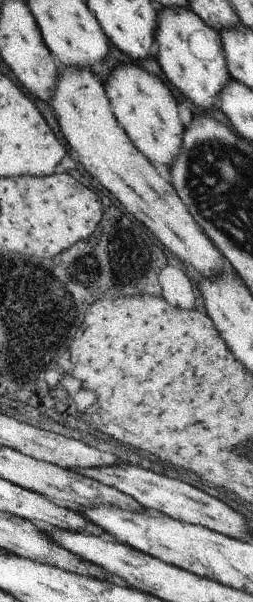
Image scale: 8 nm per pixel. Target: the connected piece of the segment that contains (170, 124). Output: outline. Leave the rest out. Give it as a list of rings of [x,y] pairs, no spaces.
[[[120,63],[112,69],[106,79],[106,97],[110,101],[114,119],[126,131],[128,139],[150,163],[170,165],[174,153],[178,153],[183,130],[176,115],[176,101],[168,87],[152,73],[140,69],[138,65]]]

